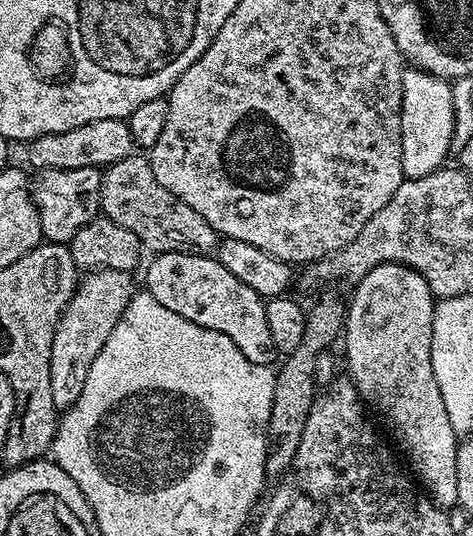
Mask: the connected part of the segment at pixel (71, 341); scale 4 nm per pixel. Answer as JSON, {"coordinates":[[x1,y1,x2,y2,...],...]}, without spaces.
{"coordinates":[[103,268,84,274,58,319,50,353,49,382,52,383,53,403,60,411,72,407,80,397,93,361,135,294,131,278,128,271]]}

